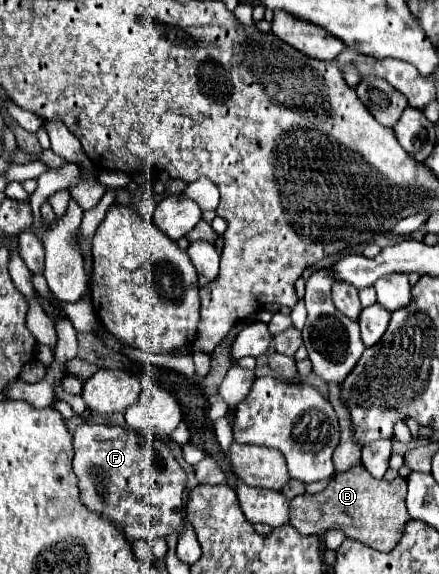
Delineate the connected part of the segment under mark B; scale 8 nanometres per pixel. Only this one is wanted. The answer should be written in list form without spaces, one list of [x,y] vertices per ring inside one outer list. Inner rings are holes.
[[[362,463],[350,471],[338,473],[326,485],[326,503],[318,501],[316,495],[298,495],[290,501],[290,525],[302,535],[322,535],[328,529],[340,529],[346,537],[356,539],[376,551],[392,551],[400,541],[406,523],[412,519],[406,511],[406,479],[396,477],[394,481],[374,479]]]

